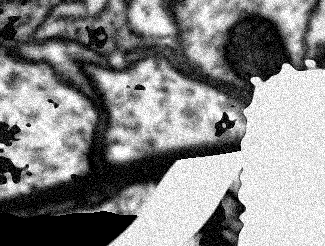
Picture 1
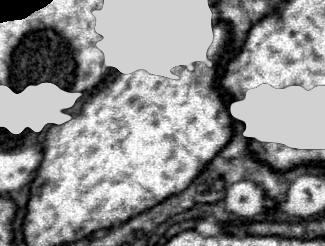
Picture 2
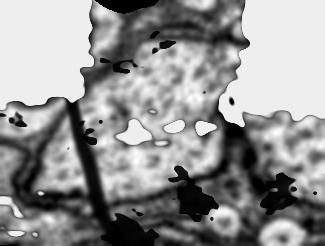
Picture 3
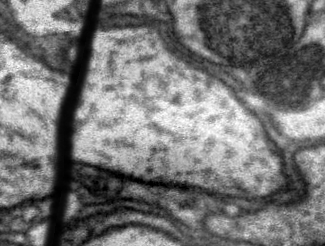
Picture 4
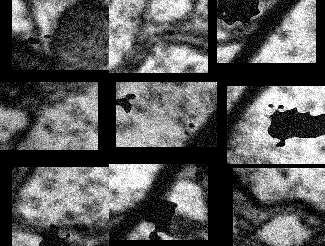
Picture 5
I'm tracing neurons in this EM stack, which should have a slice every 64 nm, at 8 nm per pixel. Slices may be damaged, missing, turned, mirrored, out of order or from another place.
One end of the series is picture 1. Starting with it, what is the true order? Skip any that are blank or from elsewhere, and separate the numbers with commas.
1, 5, 2, 3, 4

